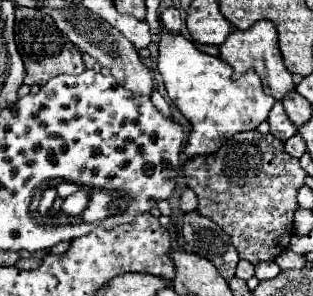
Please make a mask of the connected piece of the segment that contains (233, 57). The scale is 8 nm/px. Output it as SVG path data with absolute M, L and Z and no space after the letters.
M260 20L254 26L250 26L248 30L238 30L234 28L230 32L230 36L224 40L224 44L218 46L220 48L220 58L232 66L234 70L234 80L240 78L246 70L256 70L262 78L262 86L264 92L268 96L272 96L274 100L282 100L286 92L290 92L294 88L292 82L292 74L284 68L280 50L278 50L278 38L276 38L276 28L270 20Z

